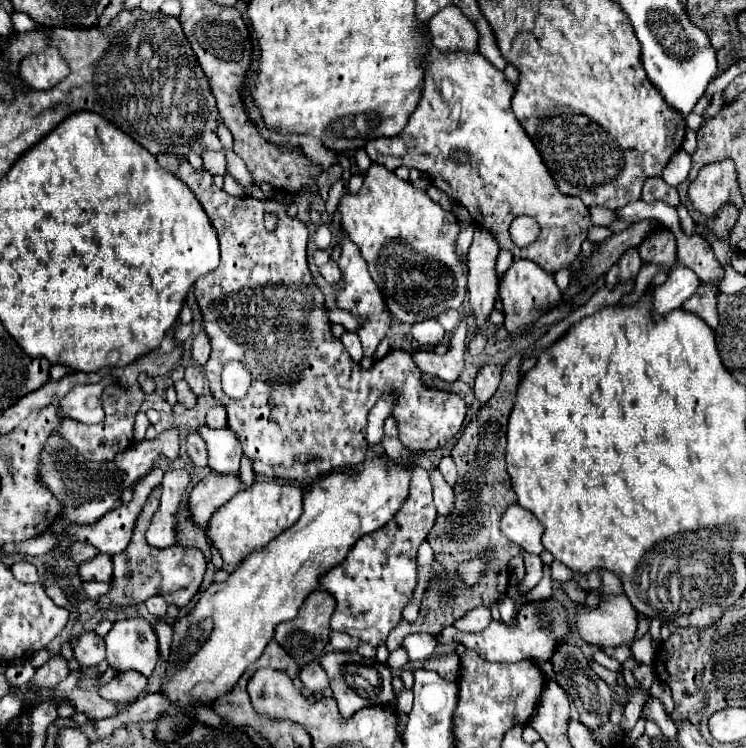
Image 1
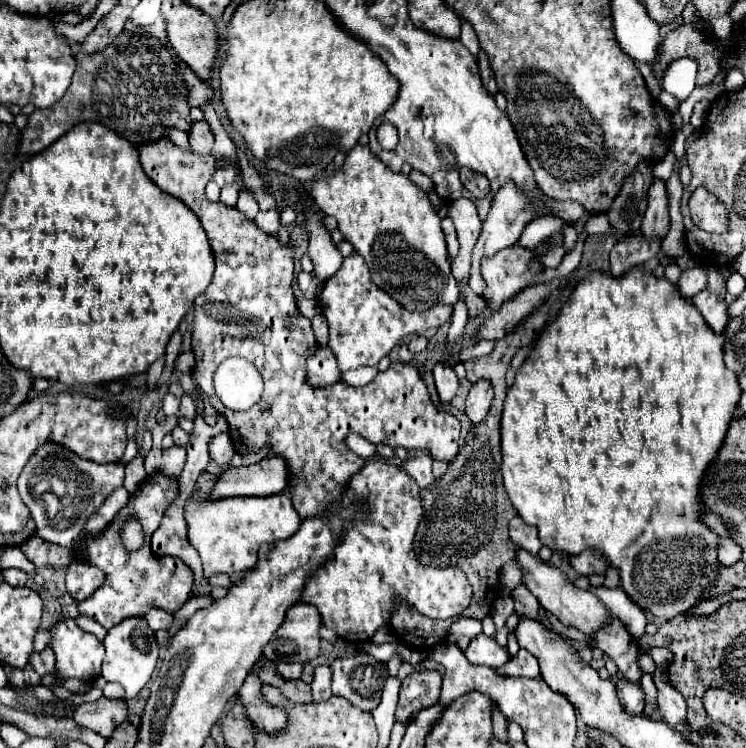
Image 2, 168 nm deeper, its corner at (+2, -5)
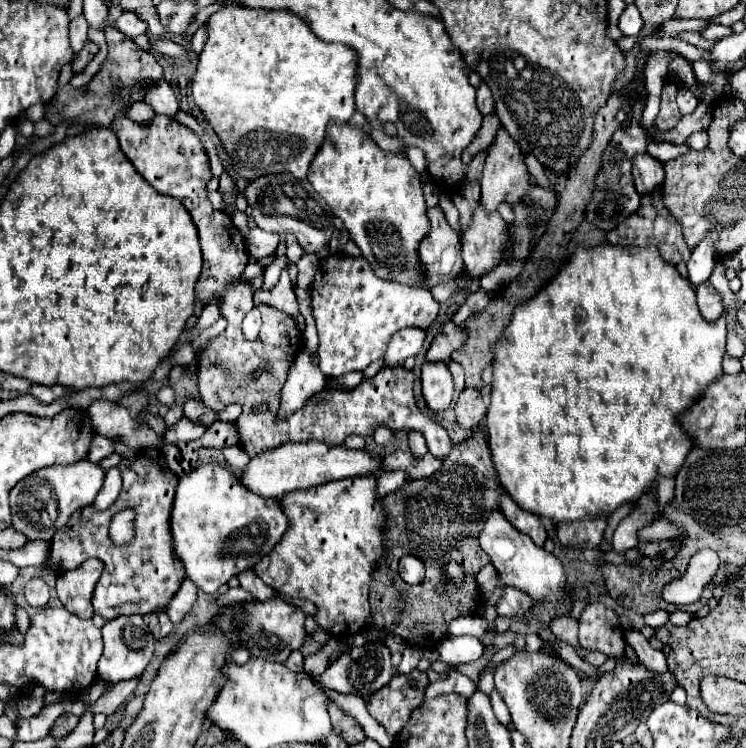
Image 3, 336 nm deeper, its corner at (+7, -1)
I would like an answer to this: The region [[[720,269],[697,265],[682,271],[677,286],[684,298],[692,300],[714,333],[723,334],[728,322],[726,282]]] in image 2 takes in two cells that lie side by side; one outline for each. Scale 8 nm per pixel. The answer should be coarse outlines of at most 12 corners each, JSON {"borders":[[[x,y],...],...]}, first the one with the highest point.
{"borders":[[[708,267],[682,271],[677,286],[691,300],[706,288]],[[708,267],[706,288],[691,300],[712,331],[729,324],[726,282]]]}

